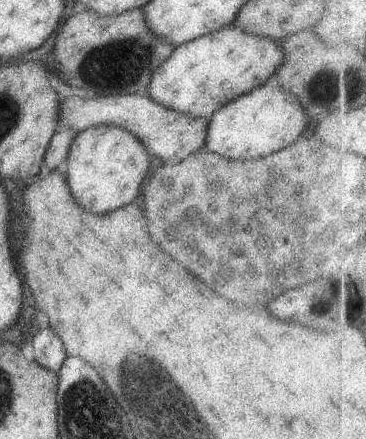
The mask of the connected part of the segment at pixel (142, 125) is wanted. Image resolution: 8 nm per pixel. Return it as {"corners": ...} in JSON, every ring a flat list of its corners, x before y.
{"corners":[[78,94,59,103,57,110,59,128,69,128,76,133,99,125,117,126,128,130,145,147,151,158,159,158,163,163,176,163,189,154,198,151,205,142,208,119,193,118,159,106,152,98,142,94,99,95,84,99]]}

